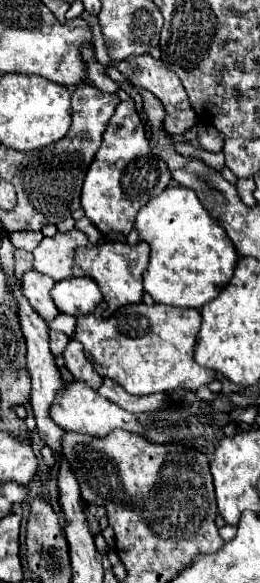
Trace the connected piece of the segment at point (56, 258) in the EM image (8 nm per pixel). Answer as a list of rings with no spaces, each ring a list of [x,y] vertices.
[[[69,230],[69,232],[57,232],[51,238],[43,238],[39,246],[33,250],[33,268],[37,272],[51,276],[55,282],[71,278],[71,276],[81,276],[83,270],[77,268],[73,256],[77,246],[87,246],[87,236],[79,230]]]

